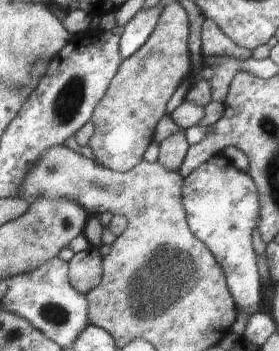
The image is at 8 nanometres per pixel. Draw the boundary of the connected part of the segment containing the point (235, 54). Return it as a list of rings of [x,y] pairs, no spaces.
[[[205,19],[201,27],[201,54],[206,59],[208,56],[229,56],[234,59],[252,57],[252,51],[238,46],[230,40],[214,20]]]

